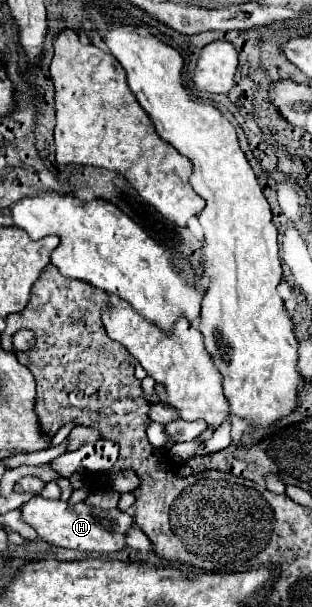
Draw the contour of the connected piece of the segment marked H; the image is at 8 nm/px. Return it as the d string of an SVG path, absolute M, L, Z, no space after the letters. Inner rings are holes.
M34 496L28 504L22 506L22 520L28 522L38 532L38 536L52 546L76 548L76 550L100 552L100 554L112 554L124 550L126 534L134 526L134 518L118 508L102 510L88 506L86 502L78 502L76 506L72 506L64 500L46 500L42 496ZM102 514L104 514L104 522L102 522Z

